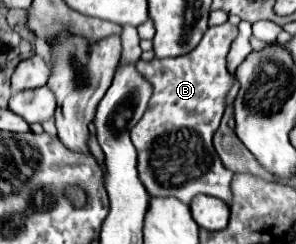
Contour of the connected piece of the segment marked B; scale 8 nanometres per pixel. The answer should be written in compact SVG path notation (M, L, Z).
M229 22L209 28L203 40L189 54L167 60L139 60L139 72L153 84L153 96L145 116L131 130L139 160L139 180L151 196L175 196L189 204L193 196L207 194L231 204L231 172L223 170L213 150L213 134L225 110L225 96L233 84L227 72L227 52L237 36L237 26Z

